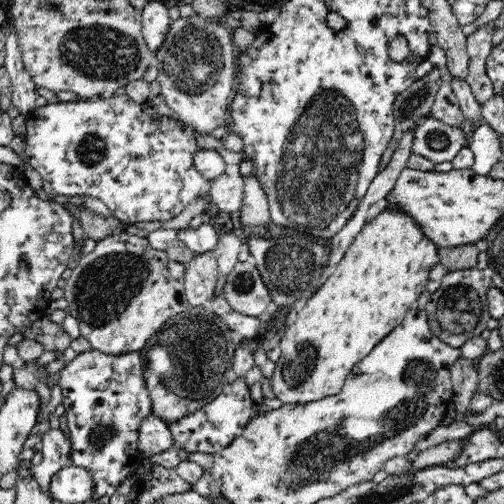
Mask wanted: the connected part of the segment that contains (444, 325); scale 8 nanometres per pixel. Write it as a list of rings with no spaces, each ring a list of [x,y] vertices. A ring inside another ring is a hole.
[[[478,268],[448,270],[441,285],[430,294],[425,306],[431,331],[447,345],[459,348],[466,340],[480,337],[490,318],[486,292],[492,287],[492,279]]]

